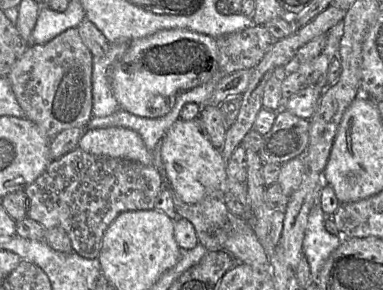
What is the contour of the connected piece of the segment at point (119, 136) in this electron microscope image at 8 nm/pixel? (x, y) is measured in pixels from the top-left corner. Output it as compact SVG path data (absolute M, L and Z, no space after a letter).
M124 127L86 129L78 147L95 155L153 165L153 154L146 148L141 136Z

